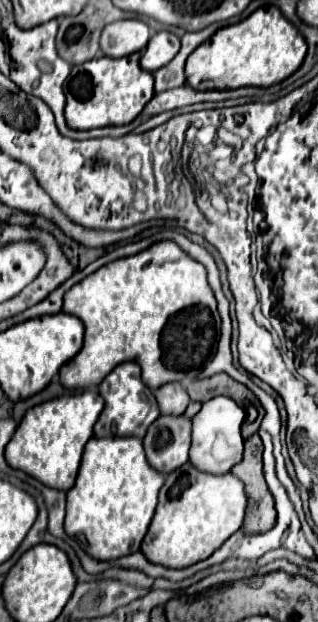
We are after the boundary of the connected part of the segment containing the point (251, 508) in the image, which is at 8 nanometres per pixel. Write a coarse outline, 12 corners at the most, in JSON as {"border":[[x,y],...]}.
{"border":[[262,440],[244,442],[230,472],[248,498],[242,530],[262,534],[276,522],[274,498],[262,474]]}

